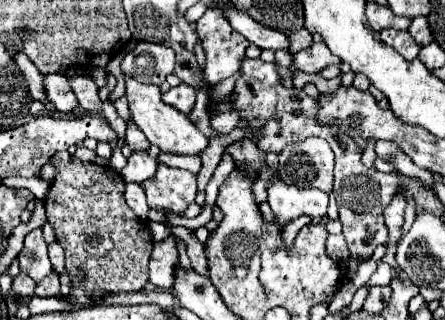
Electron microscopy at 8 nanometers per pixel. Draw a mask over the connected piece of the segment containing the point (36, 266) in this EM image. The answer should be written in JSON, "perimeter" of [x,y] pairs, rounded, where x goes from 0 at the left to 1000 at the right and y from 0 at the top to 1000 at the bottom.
{"perimeter":[[[79,713],[56,738],[56,769],[38,794],[47,850],[70,863],[79,881],[97,875],[110,850],[119,850],[106,800],[106,763],[97,750],[97,713]]]}

